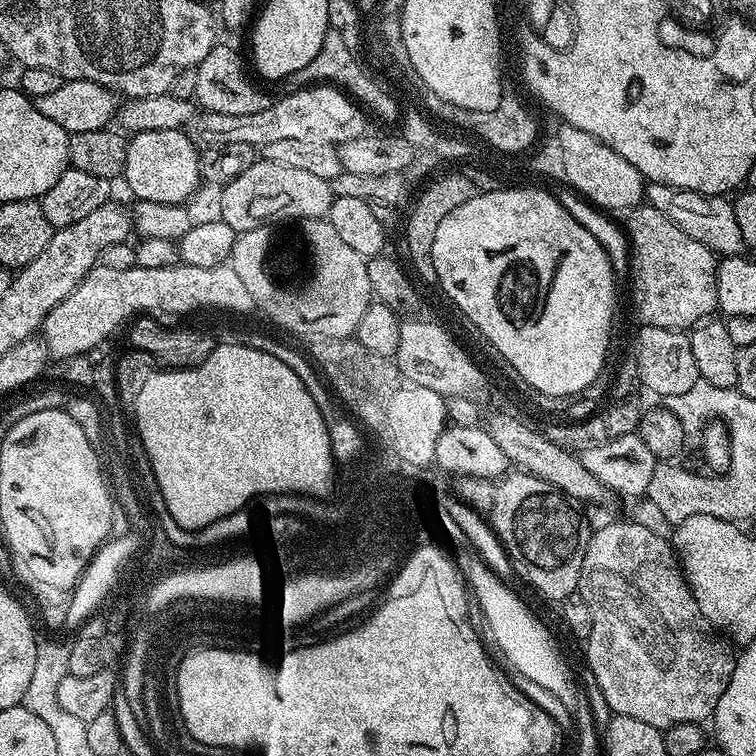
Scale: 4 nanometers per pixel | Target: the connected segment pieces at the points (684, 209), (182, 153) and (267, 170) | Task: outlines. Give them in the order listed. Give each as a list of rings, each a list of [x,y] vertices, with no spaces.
[[[649,183],[646,188],[646,200],[654,210],[658,210],[667,220],[674,222],[678,230],[705,244],[712,253],[725,257],[743,251],[744,239],[736,222],[734,207],[724,196],[703,196],[694,190]]]
[[[175,128],[174,130],[150,130],[149,132],[138,132],[135,133],[128,140],[128,149],[126,150],[126,166],[124,167],[124,174],[122,177],[123,183],[128,183],[128,188],[133,192],[133,197],[136,200],[145,200],[146,202],[162,202],[163,204],[184,204],[188,202],[188,199],[196,192],[196,187],[202,184],[202,179],[200,175],[200,157],[201,153],[196,150],[195,146],[192,145],[192,140],[188,137],[189,133],[187,131]]]
[[[263,158],[257,159],[245,173],[225,185],[219,194],[219,219],[227,222],[237,234],[249,232],[251,228],[276,226],[281,222],[327,217],[334,199],[331,183],[318,178],[318,174],[294,170],[294,166],[282,166]]]

